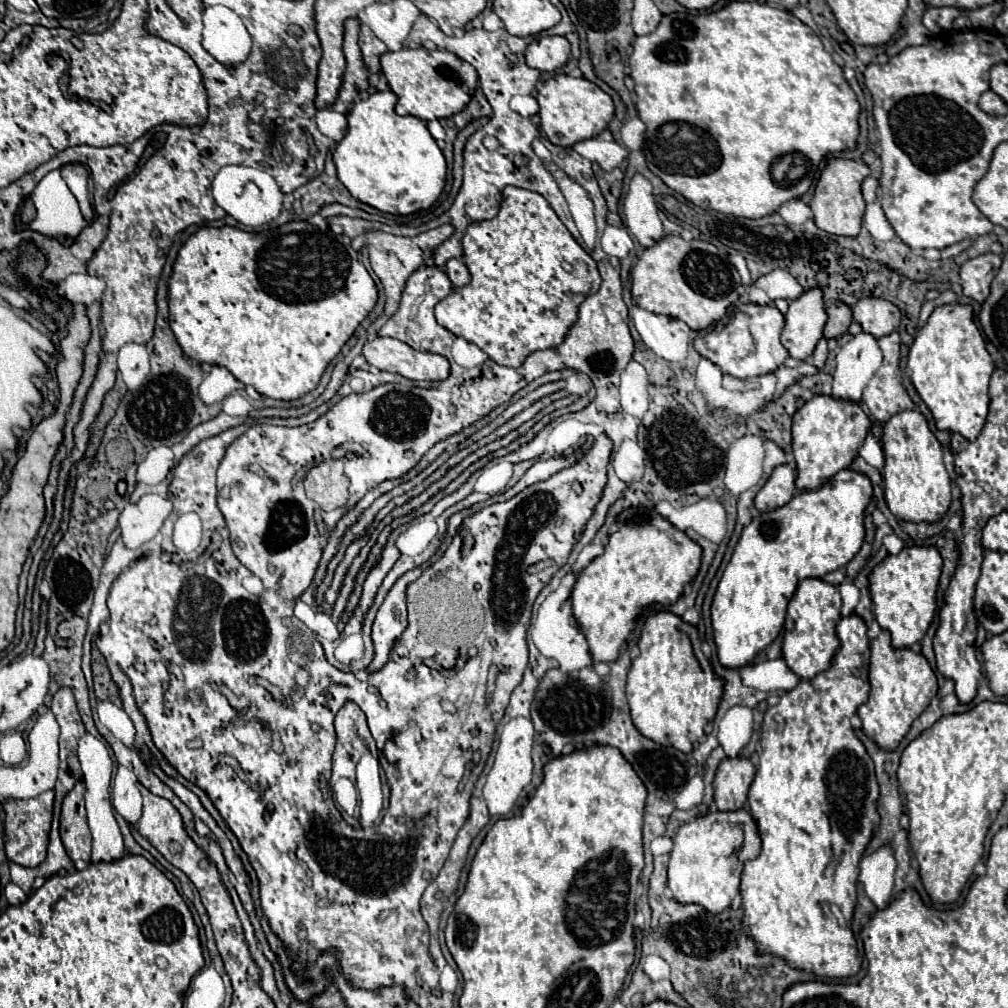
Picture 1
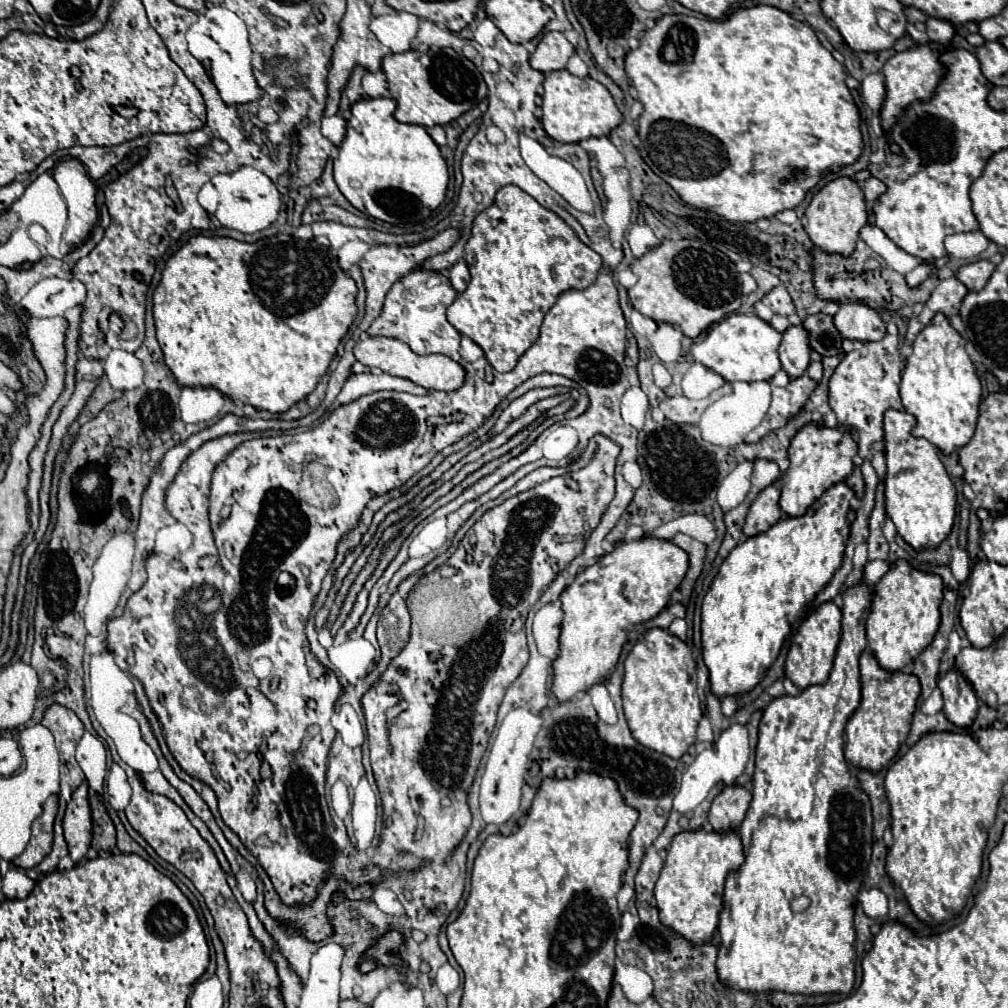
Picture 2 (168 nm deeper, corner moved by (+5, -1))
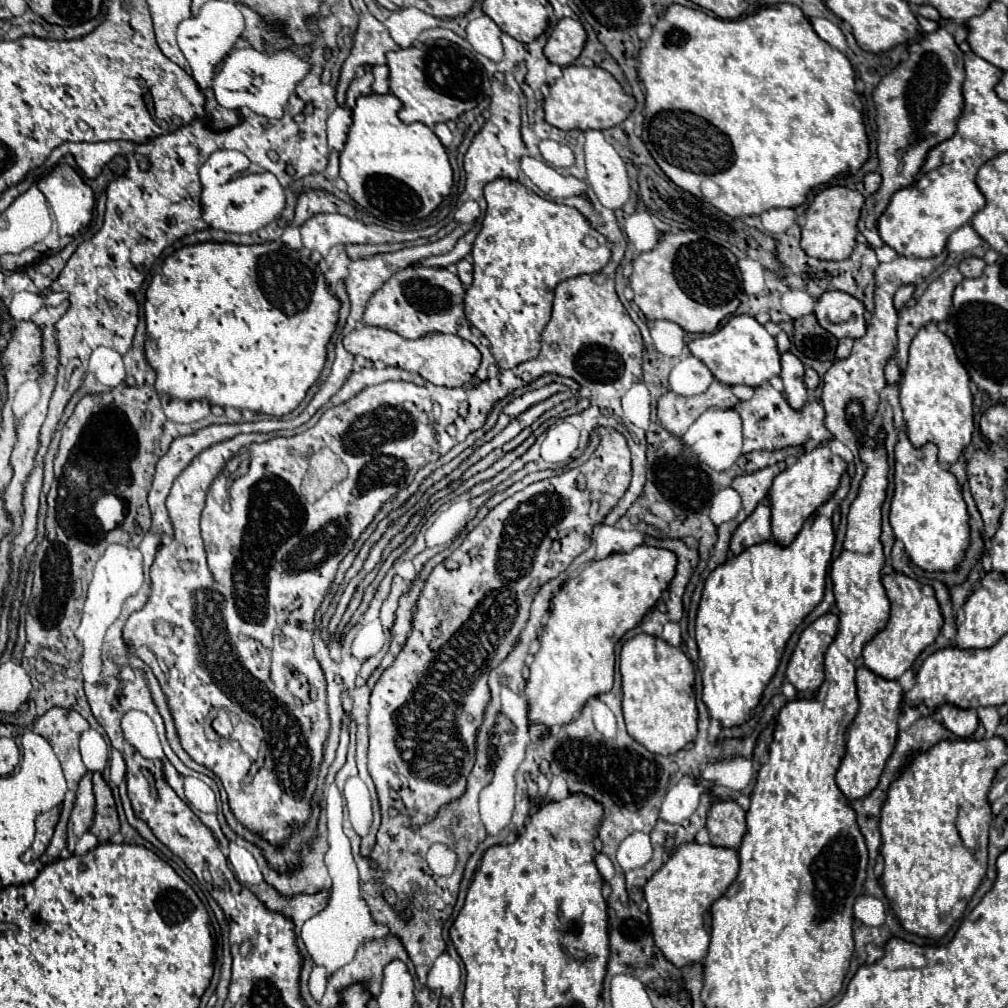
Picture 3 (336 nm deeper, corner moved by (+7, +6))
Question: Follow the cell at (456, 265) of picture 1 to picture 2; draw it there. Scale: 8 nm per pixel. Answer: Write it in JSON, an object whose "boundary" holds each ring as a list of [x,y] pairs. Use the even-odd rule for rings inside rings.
{"boundary":[[[457,261],[451,271],[449,271],[449,279],[451,279],[451,285],[455,287],[457,293],[465,291],[467,283],[469,283],[469,269],[467,269],[467,263],[465,261]]]}

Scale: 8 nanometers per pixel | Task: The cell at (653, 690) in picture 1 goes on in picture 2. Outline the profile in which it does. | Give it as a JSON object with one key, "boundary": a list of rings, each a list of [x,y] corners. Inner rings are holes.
{"boundary":[[[651,629],[647,631],[645,641],[635,643],[635,647],[624,661],[623,710],[629,729],[643,747],[649,747],[673,759],[681,759],[681,755],[685,755],[687,749],[695,743],[697,723],[703,715],[695,685],[695,663],[691,659],[691,653],[689,651],[685,653],[683,649],[689,647],[671,633],[667,633],[665,629]]]}

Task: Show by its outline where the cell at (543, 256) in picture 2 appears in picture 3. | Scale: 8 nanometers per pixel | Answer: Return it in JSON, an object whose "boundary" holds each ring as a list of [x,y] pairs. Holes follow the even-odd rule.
{"boundary":[[[493,180],[485,188],[485,200],[485,218],[471,250],[473,282],[465,292],[465,316],[469,324],[481,330],[481,334],[491,342],[491,354],[499,368],[515,368],[539,354],[541,332],[551,318],[555,286],[581,274],[599,272],[611,258],[611,252],[607,248],[607,240],[593,230],[575,208],[545,200],[515,180]]]}

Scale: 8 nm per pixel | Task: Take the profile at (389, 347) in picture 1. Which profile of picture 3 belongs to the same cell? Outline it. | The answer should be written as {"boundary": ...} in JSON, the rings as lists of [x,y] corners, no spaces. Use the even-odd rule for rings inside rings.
{"boundary":[[[363,326],[363,328],[349,332],[343,338],[343,346],[351,354],[359,354],[373,362],[381,360],[387,366],[409,370],[437,386],[463,386],[467,380],[473,378],[473,374],[477,372],[477,368],[481,364],[479,350],[471,342],[467,342],[455,334],[437,334],[435,332],[435,334],[427,334],[423,340],[407,340],[391,330]]]}

